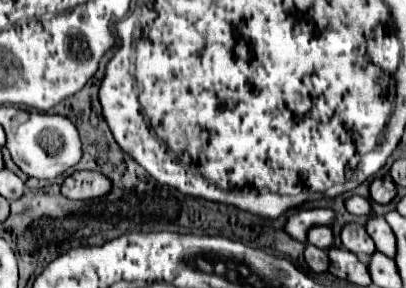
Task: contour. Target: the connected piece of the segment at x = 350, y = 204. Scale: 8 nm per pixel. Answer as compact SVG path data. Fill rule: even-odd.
M361 196L349 198L349 200L345 202L345 206L347 206L347 210L349 210L351 214L355 214L355 216L367 216L367 214L371 214L371 202L369 202L367 198L361 198Z

